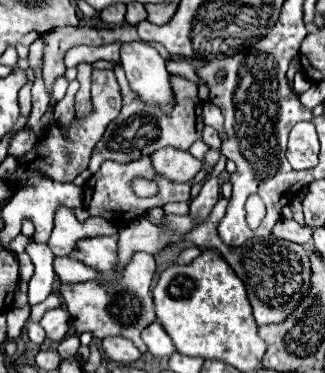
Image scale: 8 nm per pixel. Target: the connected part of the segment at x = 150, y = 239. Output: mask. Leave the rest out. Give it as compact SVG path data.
M136 218L130 224L122 226L118 230L120 234L120 264L124 266L134 252L148 252L148 254L156 254L160 252L160 248L164 248L168 236L162 236L162 232L158 232L158 226L154 226L152 222L148 222L146 218Z

